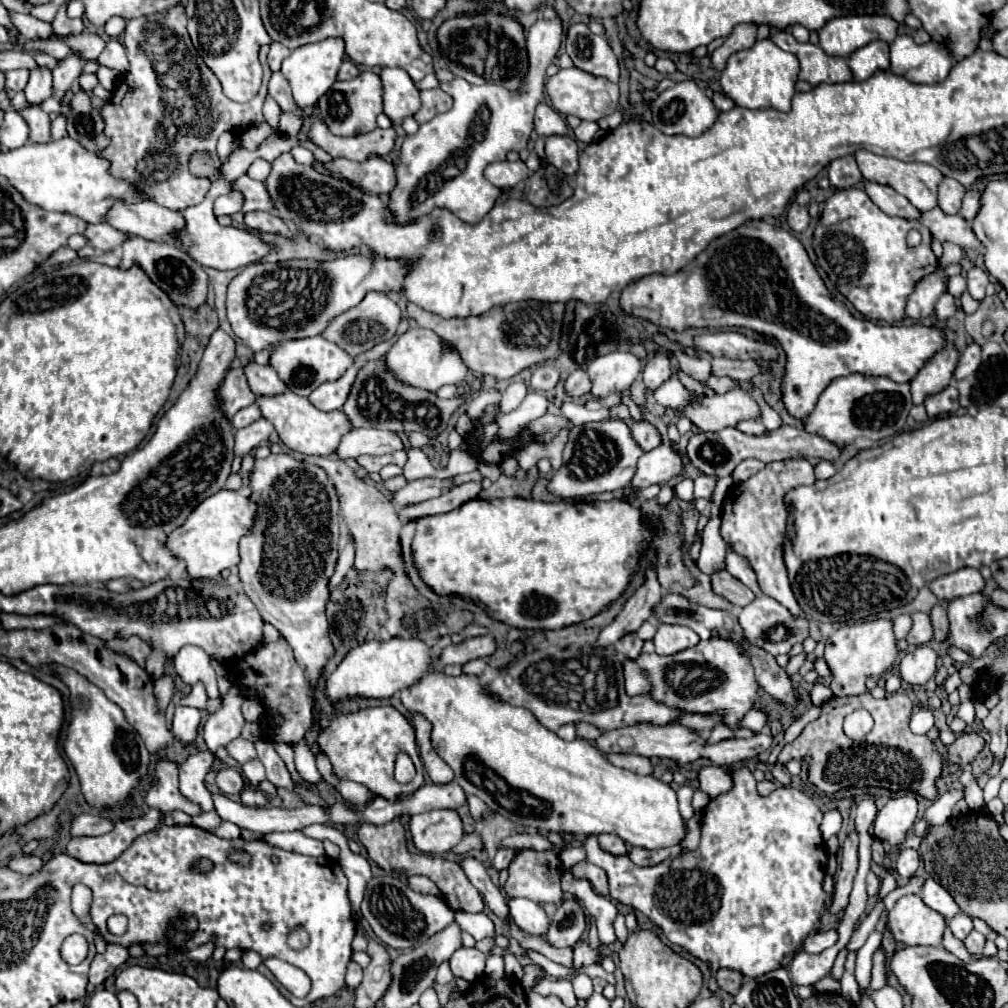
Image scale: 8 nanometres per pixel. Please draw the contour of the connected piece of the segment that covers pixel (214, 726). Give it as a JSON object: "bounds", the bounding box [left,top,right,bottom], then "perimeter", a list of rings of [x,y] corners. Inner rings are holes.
{"bounds":[203,685,243,753],"perimeter":[[[231,685],[229,693],[223,697],[223,707],[207,719],[203,727],[203,737],[211,753],[215,753],[217,747],[227,745],[229,741],[241,735],[243,729],[241,703],[243,703],[243,695],[239,693],[239,687]]]}

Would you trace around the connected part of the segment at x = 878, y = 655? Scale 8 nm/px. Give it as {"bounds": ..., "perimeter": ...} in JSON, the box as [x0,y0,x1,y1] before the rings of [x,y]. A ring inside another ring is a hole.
{"bounds":[825,619,899,697],"perimeter":[[[875,619],[875,621],[861,621],[855,625],[845,625],[837,629],[825,645],[825,661],[833,673],[831,691],[837,697],[843,695],[861,695],[867,693],[865,681],[867,677],[875,677],[885,673],[897,659],[899,647],[893,633],[891,619]]]}

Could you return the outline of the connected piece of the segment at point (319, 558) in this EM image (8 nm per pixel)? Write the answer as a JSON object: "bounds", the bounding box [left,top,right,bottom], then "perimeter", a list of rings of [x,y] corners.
{"bounds":[239,453,339,689],"perimeter":[[[285,453],[255,461],[255,471],[251,473],[251,491],[251,501],[259,505],[259,517],[255,519],[255,529],[251,529],[251,533],[247,533],[247,537],[243,537],[243,541],[239,543],[239,577],[243,591],[259,609],[263,621],[271,623],[291,645],[295,661],[305,669],[309,687],[315,689],[327,661],[335,655],[329,637],[325,605],[329,601],[329,579],[337,563],[339,501],[321,467],[301,463]]]}

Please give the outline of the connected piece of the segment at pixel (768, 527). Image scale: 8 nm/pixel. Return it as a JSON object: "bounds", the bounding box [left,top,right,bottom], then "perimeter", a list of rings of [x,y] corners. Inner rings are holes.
{"bounds":[719,457,823,641],"perimeter":[[[803,457],[801,459],[767,463],[757,475],[729,487],[727,497],[723,501],[723,509],[721,509],[719,531],[721,531],[721,537],[725,539],[725,543],[737,555],[741,555],[743,559],[749,561],[751,569],[757,575],[757,583],[759,583],[761,591],[765,595],[773,597],[775,601],[779,601],[783,607],[787,607],[793,615],[805,617],[809,621],[809,635],[815,641],[823,641],[823,635],[821,635],[817,623],[801,611],[801,607],[799,607],[799,603],[797,603],[797,599],[791,591],[789,577],[787,577],[787,567],[785,567],[785,561],[783,561],[783,541],[785,541],[785,535],[787,535],[785,495],[799,485],[813,485],[813,483],[815,483],[813,465]]]}

